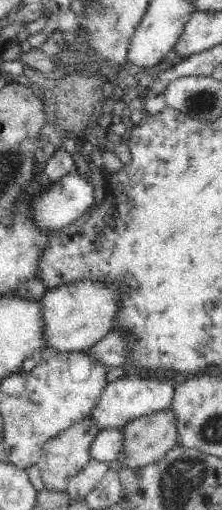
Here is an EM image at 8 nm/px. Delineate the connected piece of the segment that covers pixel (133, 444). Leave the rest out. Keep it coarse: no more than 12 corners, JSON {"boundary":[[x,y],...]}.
{"boundary":[[172,410],[124,425],[117,465],[137,469],[179,445]]}

